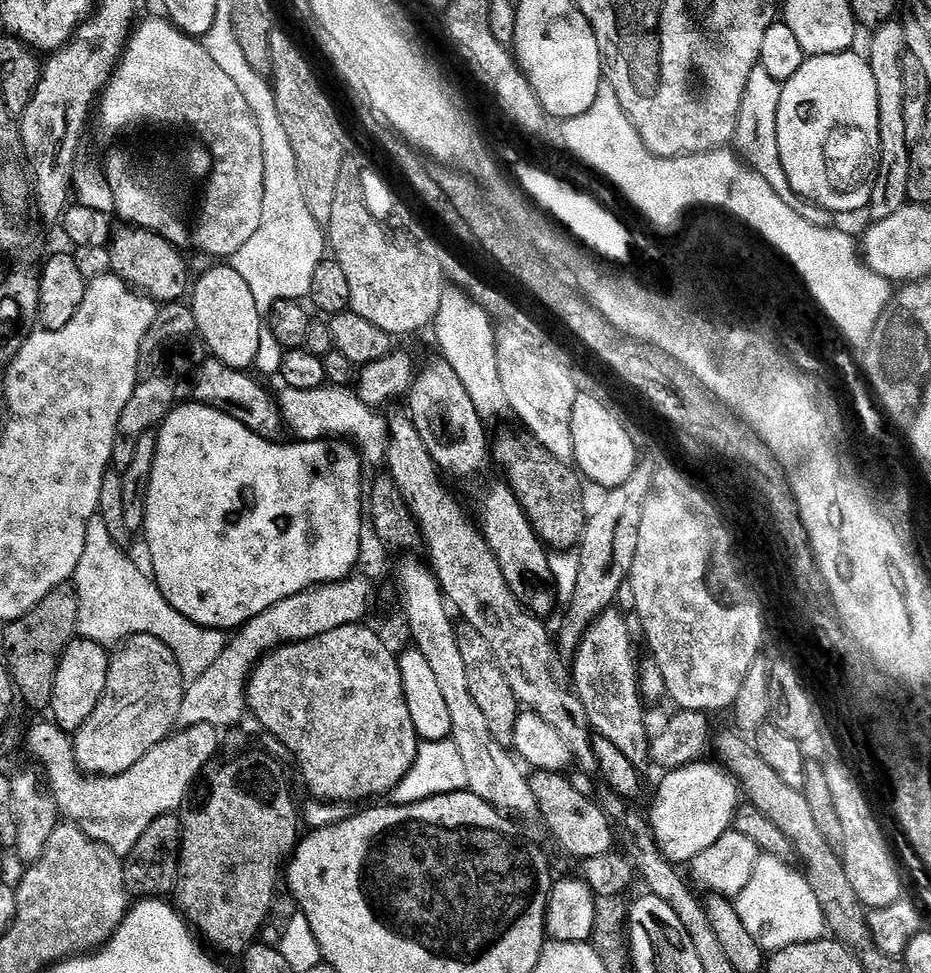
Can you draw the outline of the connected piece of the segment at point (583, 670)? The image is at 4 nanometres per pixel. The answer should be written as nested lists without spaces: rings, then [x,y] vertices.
[[[616,606],[605,609],[584,632],[572,660],[571,687],[588,715],[588,727],[597,736],[610,736],[630,762],[642,766],[649,761],[650,731],[640,706],[636,662],[632,654],[632,632]]]

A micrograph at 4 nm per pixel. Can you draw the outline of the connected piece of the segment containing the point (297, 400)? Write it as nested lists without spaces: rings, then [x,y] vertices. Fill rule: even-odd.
[[[325,385],[316,389],[296,389],[283,387],[278,403],[281,415],[288,430],[292,430],[299,441],[320,440],[329,438],[356,438],[354,441],[361,461],[368,467],[383,465],[387,459],[388,422],[385,415],[380,416],[375,409],[364,405],[357,393],[350,394],[349,389],[337,385]]]

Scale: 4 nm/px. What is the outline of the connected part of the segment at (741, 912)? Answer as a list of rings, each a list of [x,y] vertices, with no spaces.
[[[761,867],[753,872],[750,880],[752,888],[743,888],[735,897],[734,905],[742,926],[761,948],[775,950],[791,944],[805,944],[825,935],[822,906],[818,906],[818,898],[814,898],[810,888],[804,888],[804,877],[797,869],[796,872],[792,868],[786,869],[783,880],[774,869]]]

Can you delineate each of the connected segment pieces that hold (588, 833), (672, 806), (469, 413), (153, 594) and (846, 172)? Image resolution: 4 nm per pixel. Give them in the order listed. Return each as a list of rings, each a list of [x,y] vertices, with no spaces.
[[[536,770],[531,773],[530,783],[534,790],[536,808],[544,819],[550,835],[556,839],[556,844],[568,856],[577,856],[577,861],[583,861],[604,855],[613,851],[614,825],[608,815],[595,799],[592,800],[584,792],[579,792],[560,772]]]
[[[697,762],[687,764],[684,768],[674,768],[663,773],[660,785],[656,788],[656,801],[652,804],[652,834],[656,839],[656,844],[660,848],[662,855],[671,860],[673,865],[687,865],[702,850],[710,850],[718,838],[722,838],[733,827],[736,819],[736,810],[742,803],[742,792],[735,780],[724,771],[719,763],[704,764]]]
[[[437,358],[424,369],[421,367],[415,373],[406,401],[406,412],[412,417],[418,438],[422,438],[422,446],[426,446],[430,458],[441,473],[448,475],[449,472],[456,480],[472,480],[487,470],[488,434],[484,430],[485,421],[448,360]]]
[[[94,518],[88,523],[82,562],[78,562],[74,577],[78,598],[77,633],[85,640],[105,646],[112,646],[115,640],[123,642],[130,636],[153,636],[174,654],[185,681],[202,678],[227,646],[229,633],[219,628],[204,628],[178,614],[178,610],[160,593],[155,579],[145,569],[144,573],[124,551],[110,538],[104,520]]]
[[[856,50],[830,54],[829,56],[810,56],[805,59],[804,64],[794,74],[794,78],[783,81],[781,90],[781,101],[778,105],[777,114],[777,138],[778,154],[781,156],[781,173],[783,178],[788,179],[788,184],[792,187],[792,192],[796,196],[801,196],[804,200],[809,200],[812,204],[817,204],[820,208],[825,208],[828,212],[861,212],[863,213],[870,202],[870,194],[874,190],[876,181],[876,167],[880,161],[880,127],[878,126],[878,86],[874,86],[874,74],[870,70],[867,59],[860,56]]]

